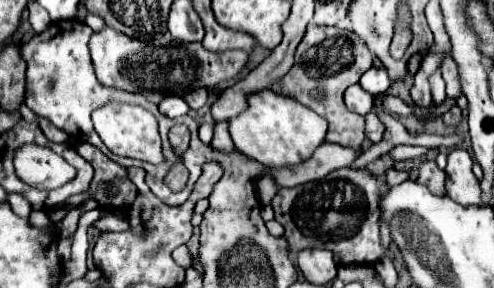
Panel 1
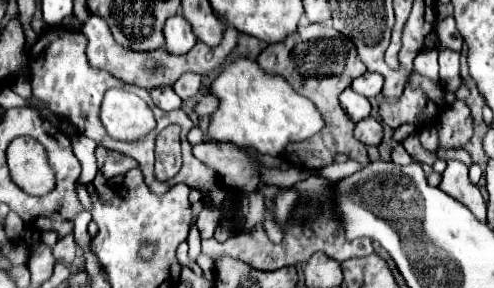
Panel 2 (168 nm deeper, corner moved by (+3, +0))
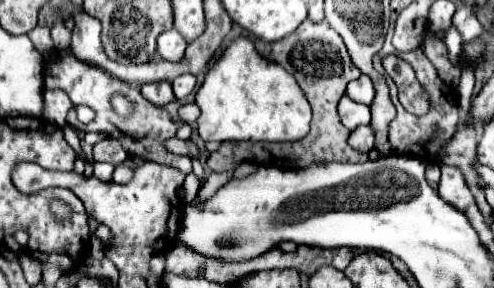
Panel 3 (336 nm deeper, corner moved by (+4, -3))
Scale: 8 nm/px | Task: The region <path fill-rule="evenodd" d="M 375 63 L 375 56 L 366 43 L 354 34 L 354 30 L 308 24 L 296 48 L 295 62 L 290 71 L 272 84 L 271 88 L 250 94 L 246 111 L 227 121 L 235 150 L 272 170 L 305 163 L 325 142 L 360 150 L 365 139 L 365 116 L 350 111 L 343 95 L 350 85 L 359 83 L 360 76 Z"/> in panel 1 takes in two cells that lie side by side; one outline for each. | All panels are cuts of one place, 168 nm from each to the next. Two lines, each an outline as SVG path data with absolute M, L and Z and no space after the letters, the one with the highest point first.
M308 24L305 35L296 48L294 65L282 79L272 84L271 91L291 97L298 101L298 104L305 105L326 119L327 143L360 150L365 139L365 116L350 111L346 107L343 95L350 85L359 83L360 76L375 63L375 56L366 43L354 34L354 30Z
M271 88L250 94L246 111L233 117L233 119L229 119L227 123L235 150L240 151L240 153L243 153L250 159L259 161L265 168L272 170L305 163L306 160L310 159L314 151L326 142L325 137L328 129L326 119L323 119L323 117L314 113L305 105L298 104L298 101L291 99L291 97L274 93L274 91L271 91Z

